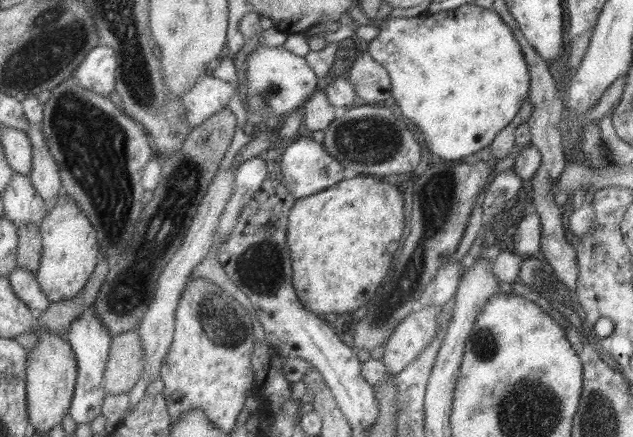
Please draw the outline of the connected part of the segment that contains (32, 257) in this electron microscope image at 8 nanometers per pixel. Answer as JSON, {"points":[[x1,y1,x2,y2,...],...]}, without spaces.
{"points":[[27,225,17,228,18,246,16,267,35,274,40,264,42,237,39,227]]}

